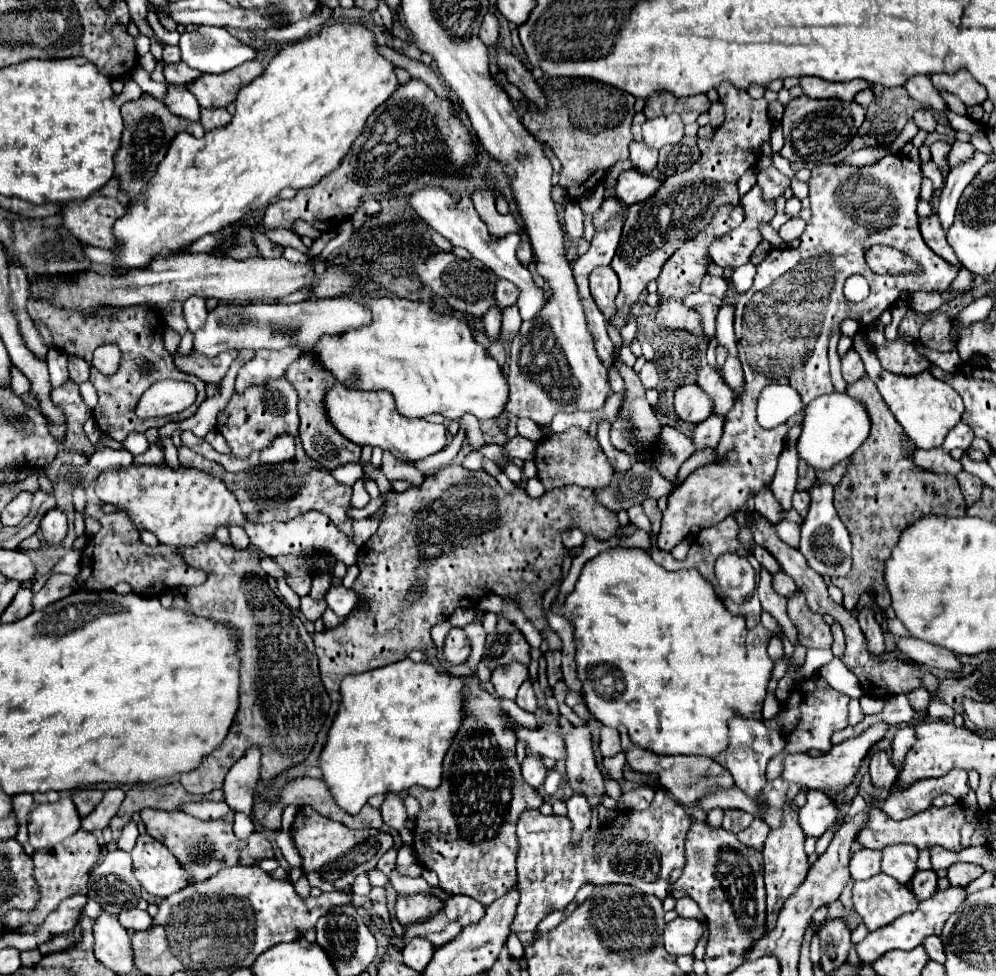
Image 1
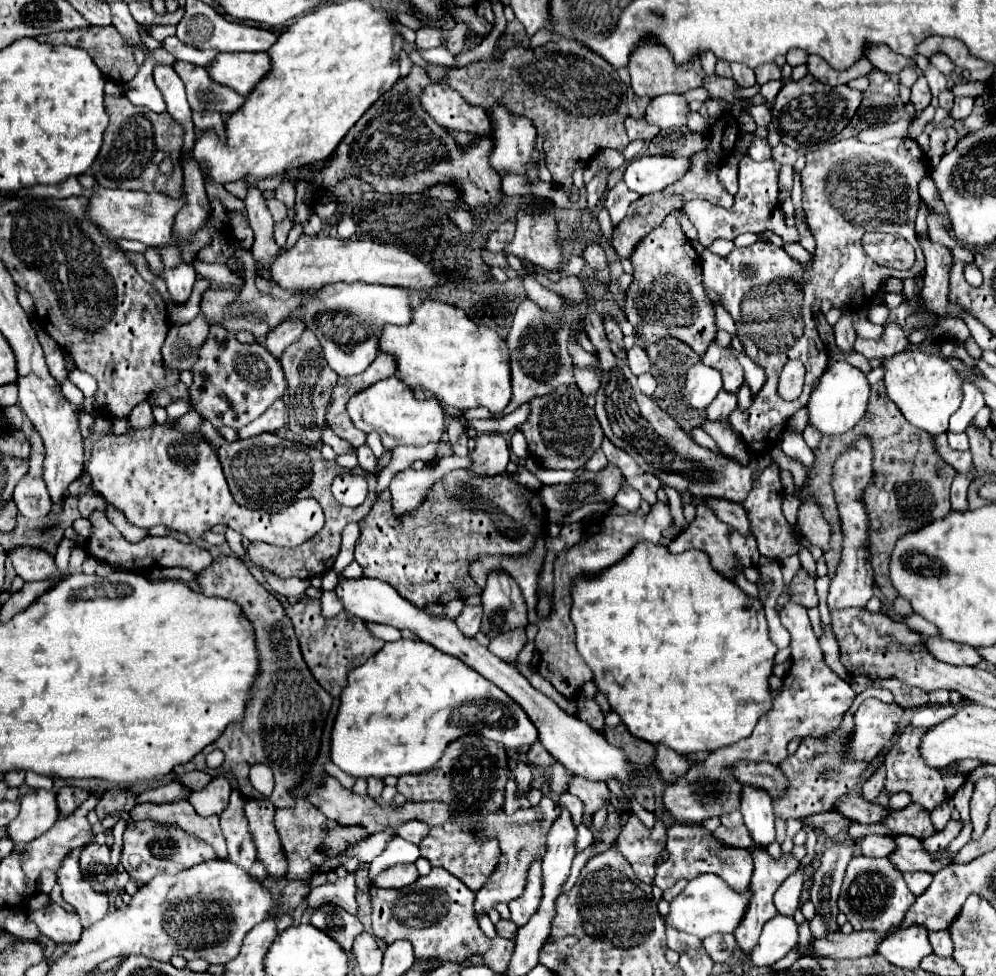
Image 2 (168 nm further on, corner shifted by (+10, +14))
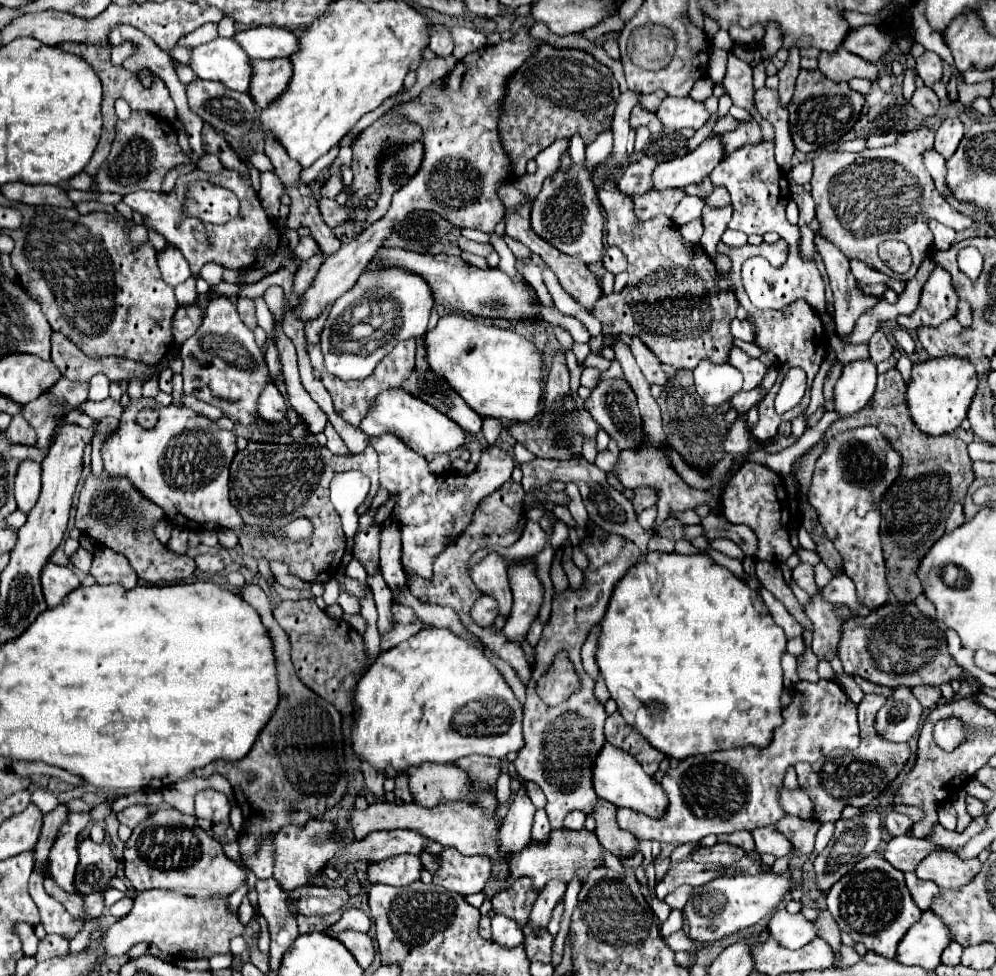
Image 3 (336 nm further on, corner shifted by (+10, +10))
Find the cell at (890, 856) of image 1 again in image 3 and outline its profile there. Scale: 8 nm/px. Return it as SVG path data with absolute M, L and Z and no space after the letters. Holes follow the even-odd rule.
M934 850L916 866L916 876L922 880L932 880L940 888L958 888L970 882L970 878L974 878L978 870L980 870L978 858L962 860L954 852Z

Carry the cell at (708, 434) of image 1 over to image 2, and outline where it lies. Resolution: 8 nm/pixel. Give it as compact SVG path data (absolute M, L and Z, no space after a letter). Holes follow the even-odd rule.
M720 392L712 404L706 408L708 420L722 420L728 418L738 408L738 398L732 392Z

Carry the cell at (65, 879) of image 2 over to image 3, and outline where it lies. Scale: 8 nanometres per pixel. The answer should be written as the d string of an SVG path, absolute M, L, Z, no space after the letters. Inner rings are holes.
M72 812L66 826L62 826L62 834L58 842L54 842L50 850L48 868L52 872L52 878L68 894L80 896L80 892L74 886L74 872L78 864L78 834L82 834L82 830L90 824L90 820L92 818L88 812L80 812L80 814Z

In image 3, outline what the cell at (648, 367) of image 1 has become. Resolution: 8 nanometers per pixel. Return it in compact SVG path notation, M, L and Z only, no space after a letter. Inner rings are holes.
M632 338L630 350L632 350L642 374L651 385L655 384L662 387L672 378L663 372L661 362L658 362L658 358L654 358L654 354L650 354L650 350L646 350L646 346L638 338Z

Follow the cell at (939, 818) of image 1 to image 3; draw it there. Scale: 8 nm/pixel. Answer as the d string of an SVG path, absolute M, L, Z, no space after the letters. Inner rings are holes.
M786 816L782 822L776 824L776 828L804 854L812 854L814 850L814 836L820 828L820 822L814 820L802 820L796 816Z

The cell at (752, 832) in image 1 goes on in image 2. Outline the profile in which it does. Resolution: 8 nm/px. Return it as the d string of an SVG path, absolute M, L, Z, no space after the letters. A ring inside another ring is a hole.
M744 824L736 826L736 828L720 826L714 830L714 838L718 838L724 846L734 846L734 848L748 848L752 844L752 838Z

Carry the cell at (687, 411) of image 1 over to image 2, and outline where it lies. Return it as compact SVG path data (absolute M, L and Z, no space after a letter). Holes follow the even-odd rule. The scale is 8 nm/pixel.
M698 362L690 368L684 398L694 408L706 408L720 390L722 390L722 372L720 370L704 366L702 362Z

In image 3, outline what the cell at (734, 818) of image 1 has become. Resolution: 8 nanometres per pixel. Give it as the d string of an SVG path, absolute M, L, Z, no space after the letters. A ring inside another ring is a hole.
M738 830L738 832L732 832L732 834L720 834L718 836L720 842L732 842L732 844L738 844L740 848L744 848L746 852L754 850L754 840L752 840L752 834L746 832L746 830Z

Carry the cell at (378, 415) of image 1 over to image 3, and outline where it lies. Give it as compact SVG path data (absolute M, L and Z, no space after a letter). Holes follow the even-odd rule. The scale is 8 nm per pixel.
M390 388L390 390L380 392L376 396L374 404L370 406L368 414L364 416L360 430L368 436L394 434L396 438L400 438L408 448L412 448L420 456L452 452L460 446L464 446L464 442L466 442L466 434L456 422L452 422L446 414L438 412L430 404L422 402L418 396L406 392L404 388Z

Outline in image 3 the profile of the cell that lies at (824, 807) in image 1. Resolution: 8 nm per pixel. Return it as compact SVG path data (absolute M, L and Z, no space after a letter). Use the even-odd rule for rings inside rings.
M890 812L886 818L884 818L884 828L888 834L892 836L898 836L898 834L906 834L910 828L912 828L912 820L904 814L898 814L898 812Z

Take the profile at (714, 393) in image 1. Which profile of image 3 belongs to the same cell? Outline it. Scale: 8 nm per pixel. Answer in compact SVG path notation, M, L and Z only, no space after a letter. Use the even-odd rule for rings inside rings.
M736 346L730 350L728 364L736 366L736 368L742 372L742 376L744 376L742 390L754 390L754 388L760 384L760 380L764 378L764 374L766 374L766 366L764 366L760 360L754 360L754 358L746 356L746 354L744 354L740 348L736 348Z

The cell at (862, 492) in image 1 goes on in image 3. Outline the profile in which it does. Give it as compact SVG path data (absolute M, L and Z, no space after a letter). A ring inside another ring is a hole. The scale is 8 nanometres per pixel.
M896 368L888 370L886 374L878 376L878 386L864 410L856 414L854 418L846 420L836 420L822 440L812 446L806 456L802 458L802 464L796 470L796 478L802 486L800 492L800 512L802 512L802 528L812 534L812 530L820 524L818 512L814 506L808 502L808 488L812 482L814 474L814 464L820 458L820 454L826 450L826 440L858 428L872 424L876 426L884 438L892 444L892 448L902 454L902 468L900 476L894 480L894 484L886 490L882 502L880 502L880 512L882 512L882 526L880 526L880 536L882 536L882 550L884 550L884 560L886 560L886 582L890 586L890 592L900 604L912 602L922 594L922 586L918 578L912 574L926 550L944 534L944 522L954 506L954 502L960 502L966 496L968 486L974 480L970 458L966 444L954 436L946 434L942 438L930 438L928 434L922 434L914 422L910 422L910 414L906 410L904 402L904 380ZM924 478L924 480L922 480ZM894 498L894 504L892 504Z

